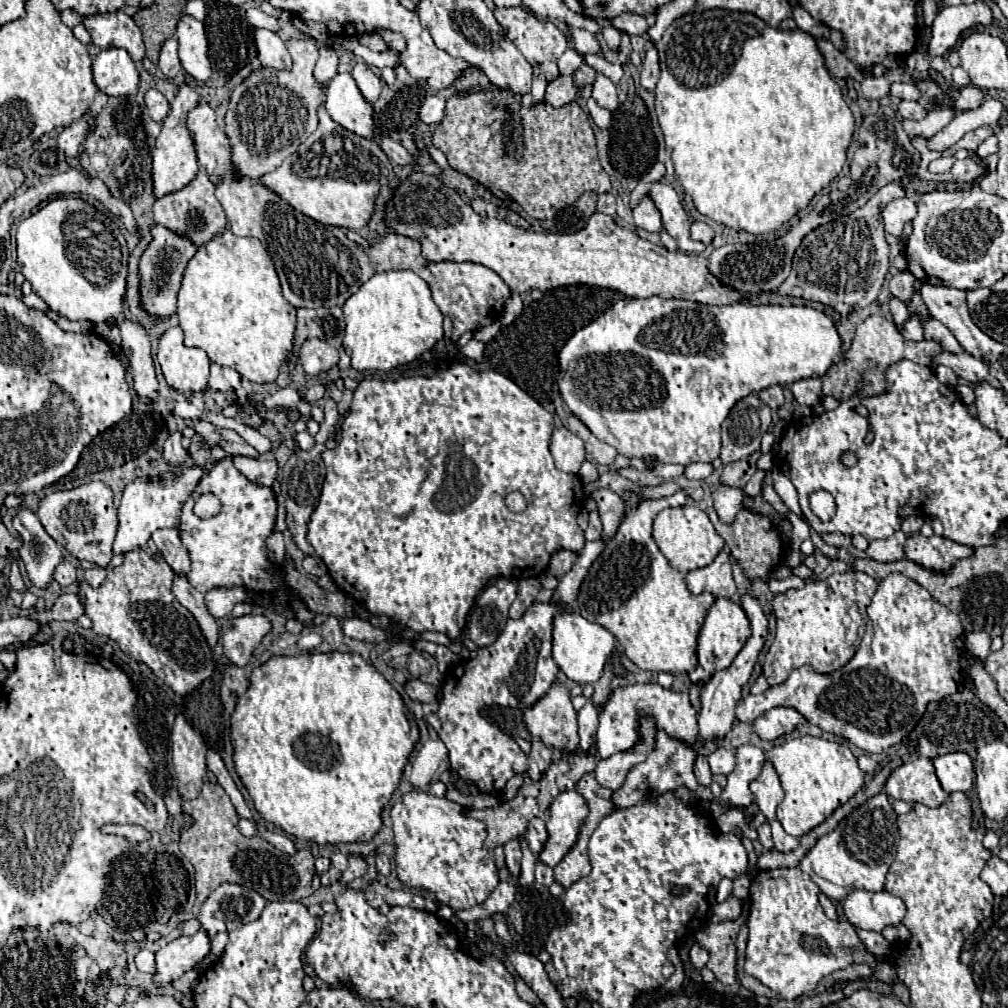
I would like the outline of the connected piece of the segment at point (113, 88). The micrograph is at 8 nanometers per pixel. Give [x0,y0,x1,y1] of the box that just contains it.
[94,49,138,97]

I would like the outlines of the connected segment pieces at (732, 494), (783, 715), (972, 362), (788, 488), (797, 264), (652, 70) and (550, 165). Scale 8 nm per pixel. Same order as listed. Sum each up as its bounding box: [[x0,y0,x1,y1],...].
[[714,485,744,523],[754,707,806,741],[936,351,1002,389],[772,469,802,517],[780,183,904,317],[640,47,660,91],[432,87,610,219]]

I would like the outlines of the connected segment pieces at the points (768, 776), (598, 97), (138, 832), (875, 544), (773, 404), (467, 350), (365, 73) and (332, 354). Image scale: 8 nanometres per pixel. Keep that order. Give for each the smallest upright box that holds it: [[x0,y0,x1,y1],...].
[[750,761,784,821],[592,73,618,111],[102,825,150,843],[866,531,906,563],[758,385,784,409],[462,339,484,361],[352,63,382,103],[298,339,338,375]]

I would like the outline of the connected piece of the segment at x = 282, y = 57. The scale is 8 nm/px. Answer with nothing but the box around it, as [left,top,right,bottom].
[254,29,292,71]

